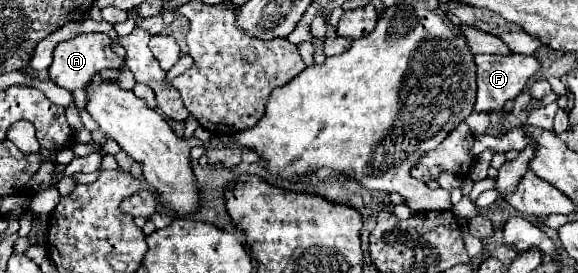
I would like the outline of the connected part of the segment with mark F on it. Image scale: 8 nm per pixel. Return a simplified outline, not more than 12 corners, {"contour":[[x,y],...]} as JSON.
{"contour":[[476,54],[474,112],[502,110],[540,70],[524,54]]}

